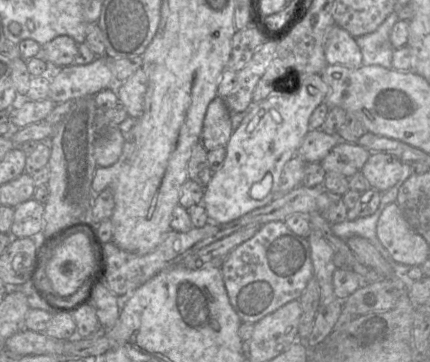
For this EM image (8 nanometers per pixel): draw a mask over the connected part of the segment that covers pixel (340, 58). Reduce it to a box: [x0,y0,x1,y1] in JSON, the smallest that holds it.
[325,25,363,69]

